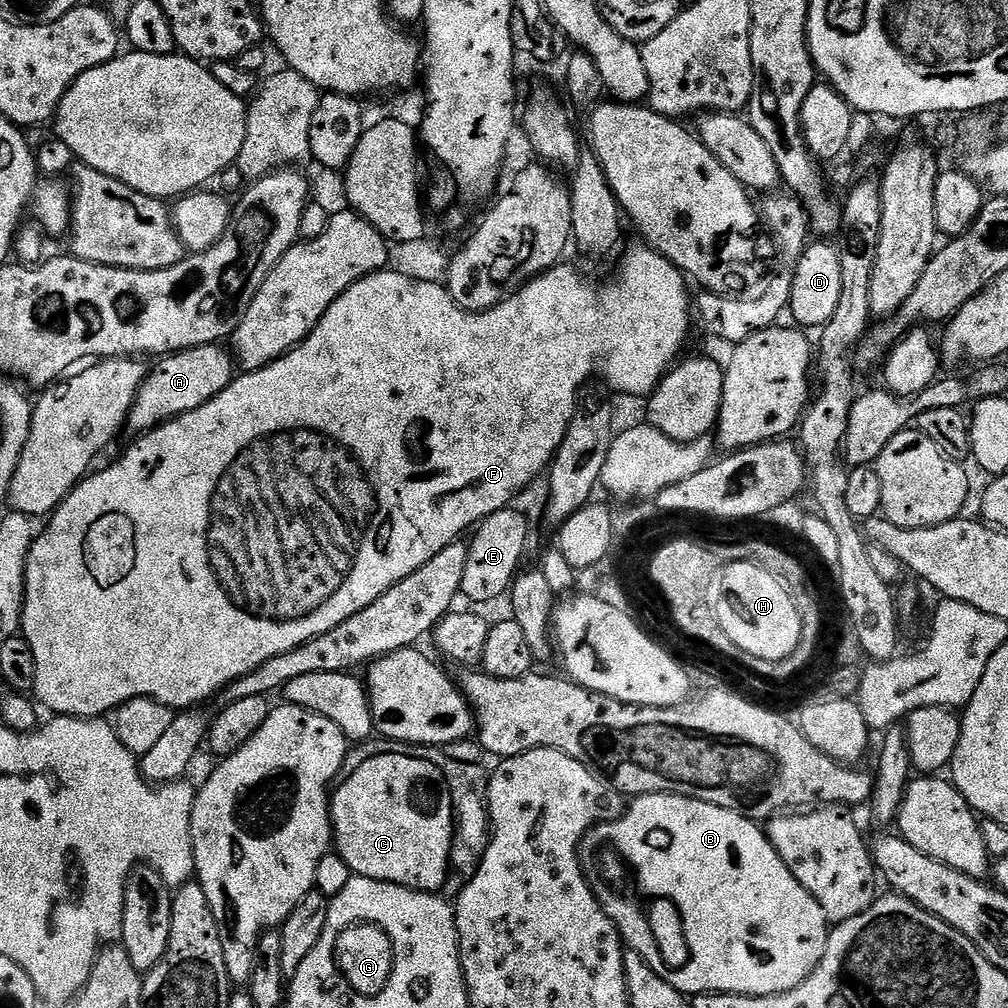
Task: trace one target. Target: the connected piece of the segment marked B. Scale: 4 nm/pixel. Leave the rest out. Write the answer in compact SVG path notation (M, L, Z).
M655 792L638 796L629 804L632 805L625 810L624 817L612 828L613 845L611 844L611 847L623 857L624 863L633 873L636 871L636 880L649 892L649 897L669 899L678 908L682 918L682 926L685 927L686 942L689 943L690 958L686 962L686 966L667 973L666 978L670 982L670 986L674 986L689 998L705 994L776 996L779 992L794 990L794 986L801 984L818 966L818 962L822 962L822 954L826 950L826 942L828 941L830 922L826 918L822 906L818 906L818 902L814 902L814 898L801 886L798 878L794 878L794 874L790 874L790 870L786 866L786 862L782 862L778 850L774 850L774 846L768 841L767 831L757 821L747 820L745 816L734 810L714 806L710 802L702 802L689 796L672 796L669 792Z

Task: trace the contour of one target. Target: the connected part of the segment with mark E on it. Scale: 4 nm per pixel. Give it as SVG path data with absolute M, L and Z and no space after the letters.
M509 506L481 520L467 541L466 574L460 587L463 599L473 600L476 604L488 604L500 595L507 593L512 581L521 571L520 559L528 548L528 520L516 509Z

